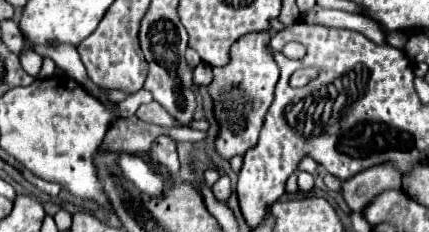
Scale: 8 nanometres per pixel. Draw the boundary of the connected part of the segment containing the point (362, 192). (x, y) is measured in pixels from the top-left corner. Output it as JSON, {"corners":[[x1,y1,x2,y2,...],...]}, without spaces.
{"corners":[[383,162,381,166,373,166,349,180,343,180,341,194,351,210,361,212,363,206,369,204,379,192,397,186,401,188,401,172,393,166,393,162]]}

